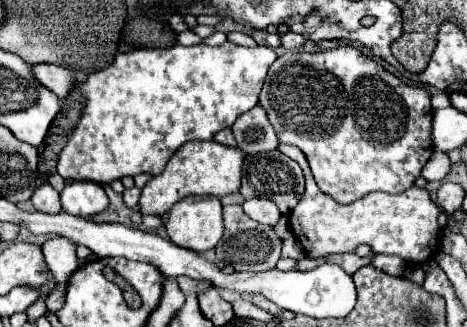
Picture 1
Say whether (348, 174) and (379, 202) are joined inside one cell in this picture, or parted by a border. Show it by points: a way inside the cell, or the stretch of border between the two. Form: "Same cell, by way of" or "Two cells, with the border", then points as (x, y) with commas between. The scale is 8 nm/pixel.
Two cells, with the border (339, 203), (352, 203), (373, 191), (382, 191), (388, 194), (399, 194), (405, 191)

